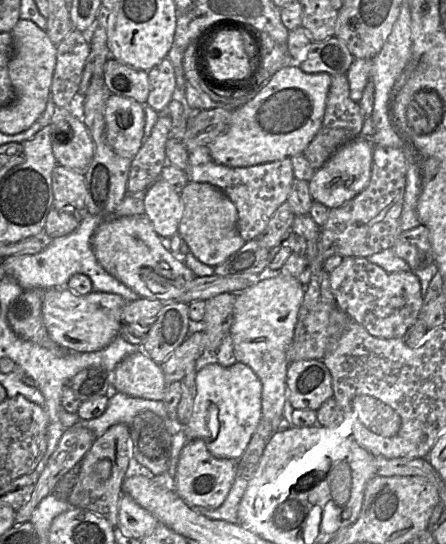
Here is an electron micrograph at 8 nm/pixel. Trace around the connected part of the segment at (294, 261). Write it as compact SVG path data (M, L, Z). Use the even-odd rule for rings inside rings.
M373 146L371 177L366 188L353 199L329 211L320 230L317 255L313 260L292 253L279 272L298 280L303 286L310 283L314 273L320 273L325 261L334 255L365 258L394 246L401 234L400 216L403 207L407 173L407 158L400 148Z

